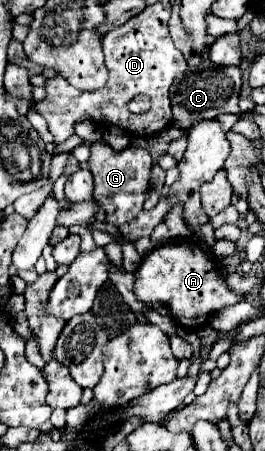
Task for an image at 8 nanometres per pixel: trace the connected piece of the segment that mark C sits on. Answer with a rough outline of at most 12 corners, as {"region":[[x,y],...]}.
{"region":[[209,58],[171,84],[173,124],[239,112],[241,70]]}

